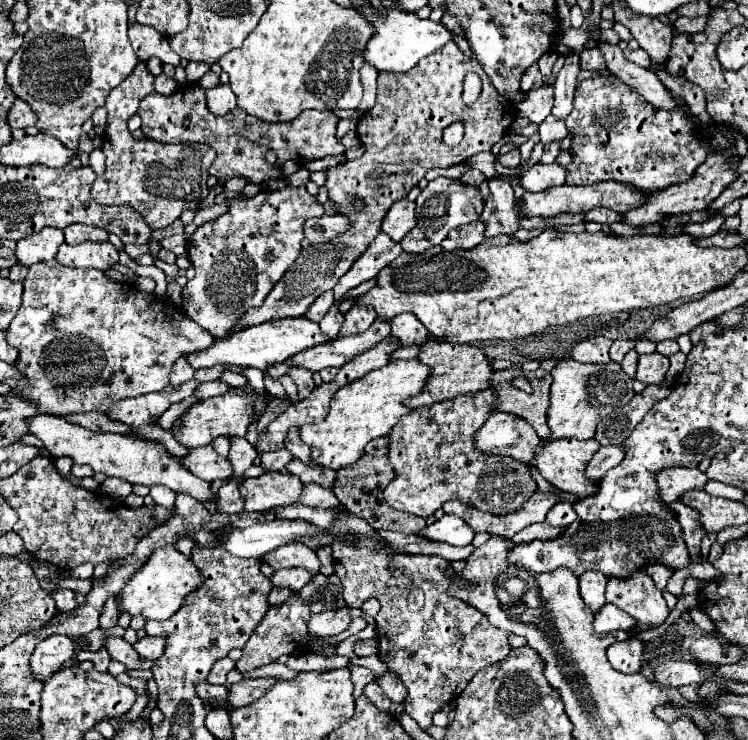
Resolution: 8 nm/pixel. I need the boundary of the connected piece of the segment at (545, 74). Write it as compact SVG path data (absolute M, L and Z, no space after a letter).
M551 51L551 53L547 53L547 55L544 55L538 61L538 66L544 80L544 86L549 86L546 84L546 82L552 76L553 65L555 64L558 57L559 54L556 51Z

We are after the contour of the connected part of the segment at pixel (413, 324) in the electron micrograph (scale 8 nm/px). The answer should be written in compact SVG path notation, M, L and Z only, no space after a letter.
M401 313L393 319L391 323L391 335L395 339L399 339L401 347L409 347L409 345L421 345L423 341L429 339L429 331L417 321L417 317L409 315L409 313Z

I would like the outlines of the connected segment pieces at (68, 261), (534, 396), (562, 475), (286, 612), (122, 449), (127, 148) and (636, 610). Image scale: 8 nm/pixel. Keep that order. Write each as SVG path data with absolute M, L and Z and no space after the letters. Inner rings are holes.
M87 241L81 245L63 243L55 259L67 267L93 267L99 271L107 271L111 265L119 261L119 253L109 241L107 243Z
M503 369L495 371L495 377L489 379L491 389L497 391L497 401L491 411L505 411L513 413L521 419L525 419L541 439L549 437L549 427L547 427L547 407L549 407L549 387L551 387L551 373L545 369L537 371L521 371L521 369ZM517 375L525 375L531 385L533 393L523 393L517 391L511 385L511 379Z
M557 439L557 441L541 441L535 453L535 467L541 471L541 475L559 491L573 493L577 499L591 497L591 493L597 493L599 481L589 481L585 477L585 465L591 461L591 455L599 449L595 439L579 441L579 439Z
M293 591L289 601L285 601L285 605L279 605L279 607L271 607L269 613L265 615L265 619L259 623L259 627L255 629L253 637L249 639L249 643L243 647L243 657L235 663L235 667L239 671L251 671L251 669L257 669L261 665L267 665L267 663L273 663L277 661L281 655L301 655L301 653L317 653L321 657L331 657L335 653L335 647L345 641L347 637L351 635L357 635L361 629L367 627L367 623L363 619L353 619L353 623L349 625L349 629L345 633L339 633L337 637L331 637L331 639L323 639L323 643L311 643L311 635L307 631L307 623L309 623L309 617L311 617L311 609L309 605L305 605L305 601L301 601L299 593Z
M35 415L33 419L27 419L27 423L31 427L31 433L45 443L45 449L53 457L71 457L75 463L91 465L93 471L105 473L107 477L125 479L131 485L147 485L147 487L163 485L175 493L191 495L201 503L217 501L217 495L211 493L211 483L201 481L199 477L193 477L193 473L187 473L187 469L183 469L179 461L173 459L171 453L161 443L119 435L119 433L93 433L89 429L71 425L65 419L53 417L53 415Z
M139 63L135 71L117 85L107 97L109 127L103 137L103 155L107 169L95 179L91 197L101 205L129 205L149 223L151 229L169 227L183 211L197 211L199 203L209 195L207 169L215 159L215 149L203 143L177 143L163 145L149 139L135 141L127 129L131 117L131 105L139 105L143 97L153 93L155 77L147 71L145 63Z
M643 567L635 569L629 579L609 577L607 601L627 611L637 623L657 627L669 617L669 607L661 591Z

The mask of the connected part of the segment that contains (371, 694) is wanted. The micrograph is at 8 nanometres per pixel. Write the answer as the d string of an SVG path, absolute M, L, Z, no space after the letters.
M371 681L365 689L363 689L363 693L365 693L365 697L371 701L371 703L375 703L381 711L389 711L389 705L391 705L391 699L383 693L383 689L375 683L375 681Z

